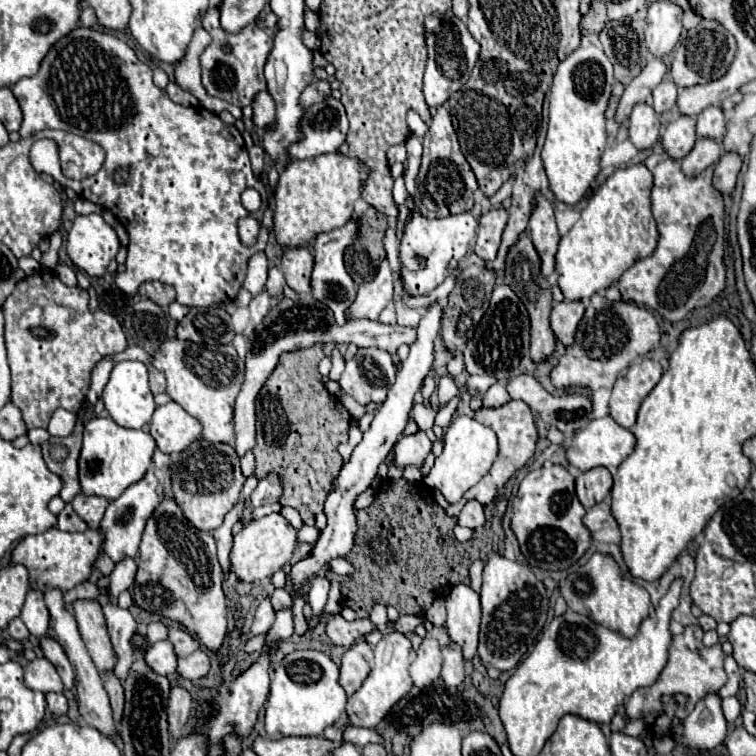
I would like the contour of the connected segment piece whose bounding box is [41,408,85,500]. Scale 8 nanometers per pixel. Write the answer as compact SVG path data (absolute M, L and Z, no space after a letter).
M85 408L79 410L77 414L77 424L69 436L51 436L45 444L41 444L43 450L43 460L47 468L57 474L63 482L61 498L75 498L75 494L81 492L79 486L79 476L77 476L77 460L79 460L79 450L81 450L81 434L85 426Z

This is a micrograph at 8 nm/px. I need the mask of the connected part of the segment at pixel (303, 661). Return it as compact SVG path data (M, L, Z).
M295 650L273 670L269 698L265 704L265 732L271 740L283 736L321 736L345 710L345 690L339 684L339 668L321 650Z

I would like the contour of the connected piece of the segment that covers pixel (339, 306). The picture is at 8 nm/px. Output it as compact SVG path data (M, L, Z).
M351 220L345 226L337 228L337 230L331 230L331 232L325 232L325 234L319 234L315 238L315 250L313 250L315 266L313 266L313 272L311 272L311 294L317 302L323 302L329 310L333 310L335 320L339 324L347 322L347 310L349 310L351 302L355 300L355 290L357 290L353 278L347 274L345 264L343 264L343 252L355 240L357 228L359 228L357 220Z

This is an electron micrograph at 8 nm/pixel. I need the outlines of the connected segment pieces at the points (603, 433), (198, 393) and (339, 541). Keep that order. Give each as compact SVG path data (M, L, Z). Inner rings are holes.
M605 416L599 420L591 420L583 430L579 430L573 436L573 442L567 450L567 460L569 460L569 464L579 468L581 472L603 466L609 470L612 476L615 476L619 464L633 452L633 448L635 448L635 436L627 428L619 426L611 416Z
M165 338L163 346L155 354L147 354L141 346L127 346L127 350L113 354L111 360L141 360L145 364L155 366L167 378L167 394L179 406L183 406L191 416L195 416L203 424L203 438L209 442L235 442L233 430L233 406L239 394L245 362L237 356L233 344L227 346L207 346L195 342L183 342L177 338Z
M431 304L425 312L425 316L421 318L419 322L419 328L417 328L417 340L415 344L411 346L411 352L407 356L405 362L401 362L399 370L397 370L397 380L393 384L393 388L389 390L387 394L387 400L383 402L383 406L379 408L379 412L375 414L373 418L373 424L367 432L363 432L363 440L361 444L355 446L349 462L341 468L339 476L335 478L333 482L333 490L331 494L327 496L327 502L325 502L325 516L327 516L327 526L321 530L319 534L319 540L313 548L313 552L297 562L293 568L291 568L291 578L293 578L293 586L295 586L295 592L301 592L301 586L303 582L313 576L313 572L319 572L331 558L337 558L337 556L347 556L353 548L353 538L355 538L355 532L357 532L357 520L355 520L355 510L353 510L353 502L355 498L359 496L359 492L365 492L373 478L377 476L377 468L379 464L385 460L387 452L395 446L395 442L401 438L401 432L405 428L405 422L407 422L407 416L413 408L413 396L415 392L421 388L423 384L423 378L429 374L431 366L433 366L433 340L439 332L439 324L441 324L441 316L443 316L443 310L439 304Z

